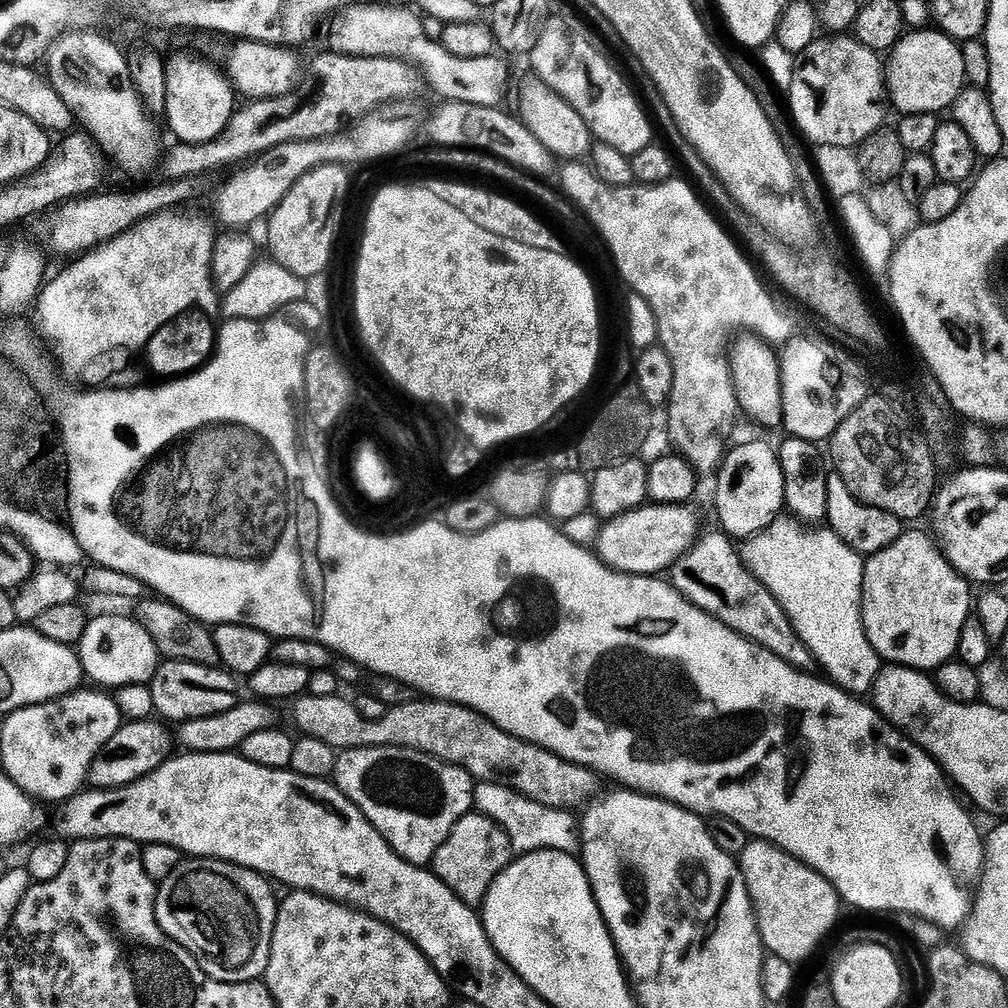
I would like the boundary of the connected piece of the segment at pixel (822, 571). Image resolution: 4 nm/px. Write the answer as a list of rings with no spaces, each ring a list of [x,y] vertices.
[[[775,520],[764,532],[743,541],[744,564],[786,610],[786,618],[790,618],[798,638],[806,642],[813,661],[824,667],[823,675],[853,696],[867,697],[882,661],[864,629],[865,557],[850,550],[827,527],[805,530],[786,520]]]

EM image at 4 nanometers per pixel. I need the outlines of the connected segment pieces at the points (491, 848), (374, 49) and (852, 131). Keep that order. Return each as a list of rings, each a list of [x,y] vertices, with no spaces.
[[[473,810],[456,823],[446,842],[438,846],[438,850],[432,855],[431,871],[442,882],[446,882],[446,886],[450,886],[450,890],[454,890],[454,894],[458,894],[462,902],[473,906],[483,905],[484,895],[508,867],[504,860],[504,844],[507,840],[503,829],[491,817]]]
[[[360,4],[353,12],[347,11],[339,17],[340,25],[332,32],[331,51],[338,52],[342,56],[389,56],[395,60],[407,60],[415,62],[420,69],[423,79],[437,92],[444,102],[462,102],[474,106],[486,106],[487,108],[499,108],[505,102],[510,88],[510,70],[504,60],[499,60],[496,54],[483,56],[482,58],[458,58],[447,52],[444,45],[429,40],[424,33],[423,19],[415,11],[414,13],[398,8],[386,8],[382,4]]]
[[[836,34],[831,38],[818,38],[795,65],[793,82],[786,91],[786,97],[801,134],[813,146],[855,149],[885,127],[884,119],[890,113],[885,61],[881,53],[862,46],[851,35]]]

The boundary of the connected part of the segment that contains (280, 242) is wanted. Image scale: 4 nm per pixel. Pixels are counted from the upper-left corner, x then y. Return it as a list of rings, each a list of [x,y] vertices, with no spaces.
[[[320,164],[309,170],[267,217],[268,248],[272,251],[271,259],[281,264],[290,274],[301,280],[311,281],[311,276],[320,276],[329,271],[328,242],[318,242],[318,230],[324,222],[326,210],[334,198],[336,190],[349,186],[350,172],[343,164]]]

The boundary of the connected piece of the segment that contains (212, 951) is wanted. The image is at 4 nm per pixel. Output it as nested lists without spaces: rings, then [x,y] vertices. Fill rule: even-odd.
[[[185,859],[165,880],[159,881],[156,892],[156,921],[160,923],[160,929],[174,942],[178,942],[178,946],[188,951],[207,976],[218,982],[237,984],[261,979],[268,969],[270,958],[270,936],[261,921],[262,915],[266,913],[265,909],[262,907],[256,913],[262,906],[261,901],[244,885],[246,883],[243,879],[225,874],[224,880],[220,880],[220,876],[212,876],[212,872],[196,872],[196,868],[218,868],[218,860]]]

